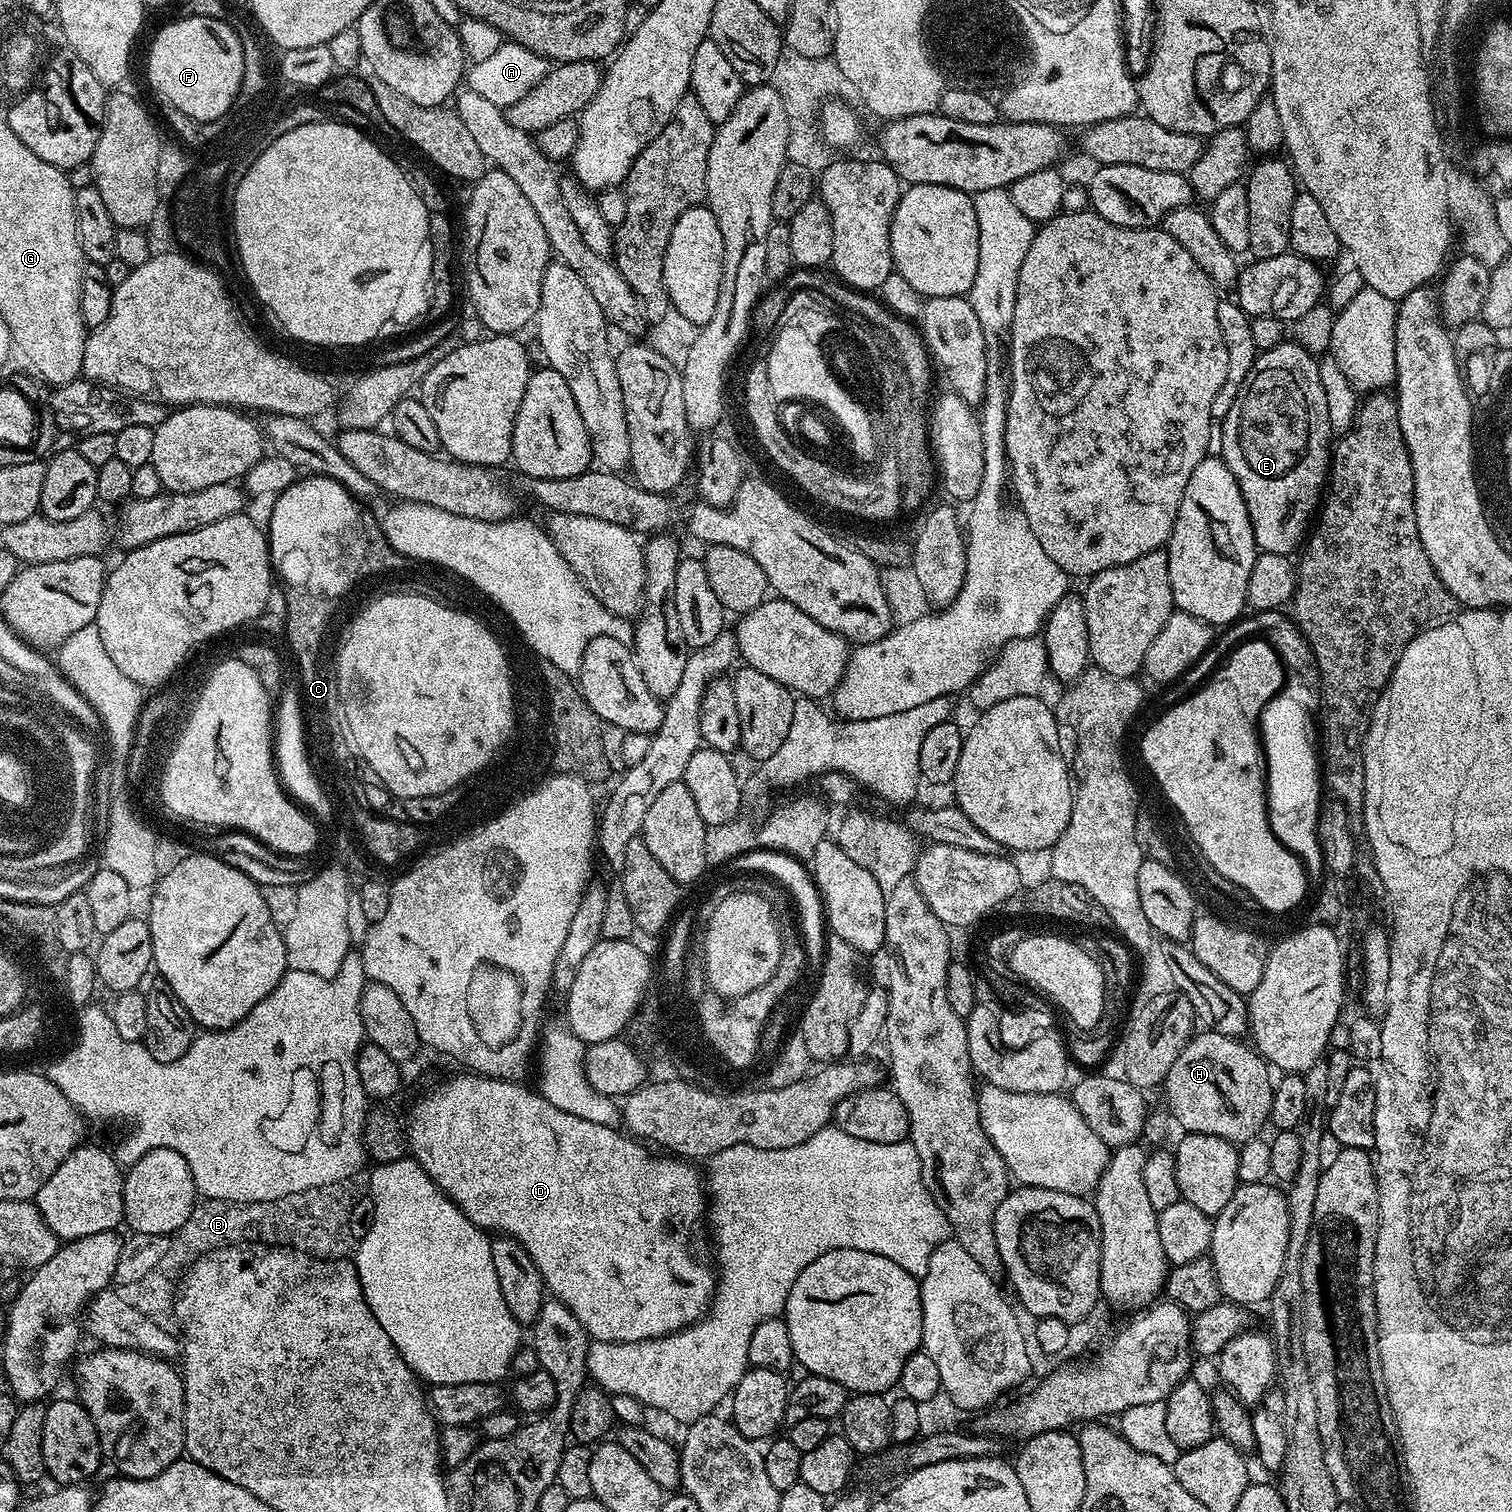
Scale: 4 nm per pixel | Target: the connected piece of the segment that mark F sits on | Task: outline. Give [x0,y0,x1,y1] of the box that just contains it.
[148,17,243,121]

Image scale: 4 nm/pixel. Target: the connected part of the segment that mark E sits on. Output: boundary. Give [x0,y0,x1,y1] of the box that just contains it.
[1218,342,1332,557]

